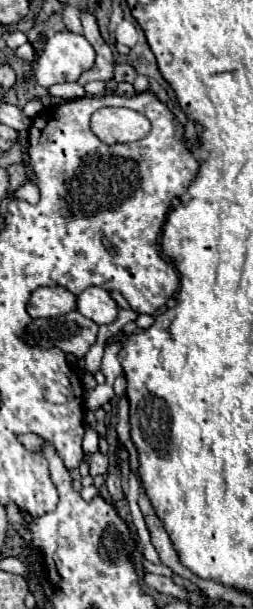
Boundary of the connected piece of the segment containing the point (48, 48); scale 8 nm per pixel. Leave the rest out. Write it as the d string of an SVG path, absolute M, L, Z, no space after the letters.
M57 32L45 42L45 50L33 66L33 75L39 86L51 88L53 84L77 82L93 64L95 50L85 36Z

